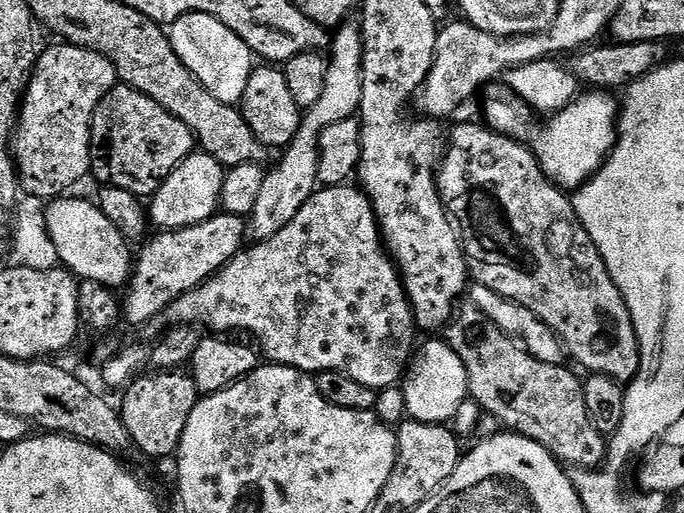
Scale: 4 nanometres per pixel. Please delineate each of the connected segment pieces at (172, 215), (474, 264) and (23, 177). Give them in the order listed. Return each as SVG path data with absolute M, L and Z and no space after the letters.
M202 150L193 151L191 156L177 166L162 182L162 186L150 198L150 220L157 229L175 230L189 228L198 222L206 222L211 216L217 215L220 208L220 195L224 185L225 167L210 154Z
M462 124L449 133L444 159L442 159L437 171L437 184L445 208L451 213L458 225L458 235L464 245L464 256L468 260L468 270L475 283L494 290L494 294L502 294L502 298L510 298L514 302L526 306L526 310L534 310L534 314L538 314L538 318L542 318L542 322L546 322L552 330L560 335L560 341L563 342L565 351L571 356L571 359L573 356L585 368L585 373L609 376L621 382L635 380L636 375L640 373L640 343L636 337L634 322L630 318L630 310L626 306L614 278L610 278L610 270L606 266L598 246L594 246L590 234L586 234L571 199L549 180L548 175L540 169L536 155L525 144L519 144L516 140L512 140L499 132L494 132L482 124L481 126Z
M56 42L53 48L48 48L39 53L36 61L35 71L32 73L32 78L28 82L28 87L22 97L22 103L18 113L18 123L14 133L14 159L16 161L16 174L20 181L20 186L23 195L37 196L43 202L51 202L57 198L63 197L80 179L90 172L90 161L92 158L92 116L96 113L96 107L102 102L102 98L107 92L112 91L117 87L118 77L116 68L111 64L105 56L99 56L97 52L92 52L88 48L80 48L77 44L67 42Z

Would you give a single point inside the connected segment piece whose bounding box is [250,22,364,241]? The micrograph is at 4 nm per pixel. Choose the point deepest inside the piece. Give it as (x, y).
(296, 177)

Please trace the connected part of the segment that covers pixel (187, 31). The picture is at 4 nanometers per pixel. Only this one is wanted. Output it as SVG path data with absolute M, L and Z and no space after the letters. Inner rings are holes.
M201 12L183 15L170 26L168 33L177 58L199 78L207 92L223 104L237 105L244 97L254 67L254 53L242 38L212 15Z

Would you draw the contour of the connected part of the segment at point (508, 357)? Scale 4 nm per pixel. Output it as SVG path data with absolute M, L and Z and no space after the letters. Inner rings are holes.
M468 306L462 312L449 323L446 341L465 363L471 399L487 415L496 417L505 429L538 442L561 465L599 469L610 448L598 426L594 426L590 410L586 410L581 377L576 377L564 364L538 362L516 337L503 332L476 307Z

